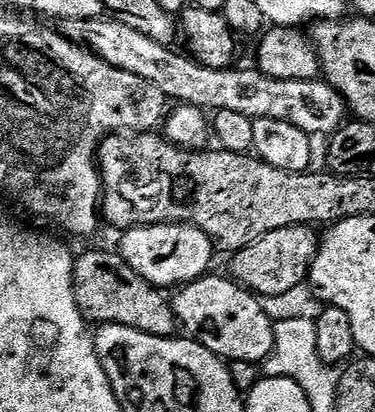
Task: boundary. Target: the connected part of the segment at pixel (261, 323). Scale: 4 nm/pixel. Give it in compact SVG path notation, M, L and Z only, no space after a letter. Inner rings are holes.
M206 274L193 283L185 283L171 296L170 302L183 334L193 343L210 349L219 359L260 365L274 349L274 320L265 313L253 292L231 278Z

